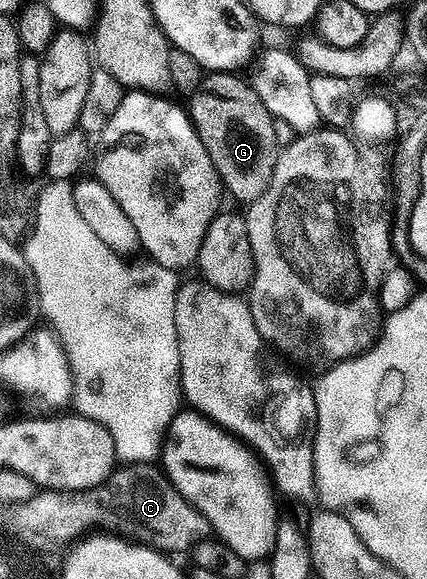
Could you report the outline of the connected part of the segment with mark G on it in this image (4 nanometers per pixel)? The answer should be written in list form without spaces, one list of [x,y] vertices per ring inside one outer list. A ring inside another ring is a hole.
[[[206,72],[201,88],[188,94],[187,112],[195,131],[211,155],[211,163],[221,176],[224,192],[237,201],[248,203],[259,199],[271,183],[279,146],[275,139],[275,118],[263,107],[263,99],[252,84],[236,72]]]

